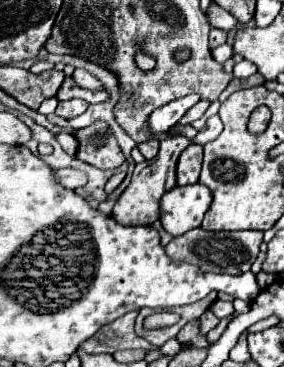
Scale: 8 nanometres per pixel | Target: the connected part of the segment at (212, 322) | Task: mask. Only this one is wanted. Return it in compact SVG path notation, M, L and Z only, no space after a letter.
M205 311L205 313L203 313L203 317L200 317L199 320L199 329L201 329L201 333L203 333L203 335L207 335L207 333L209 333L217 323L219 323L219 319L217 319L211 311Z

